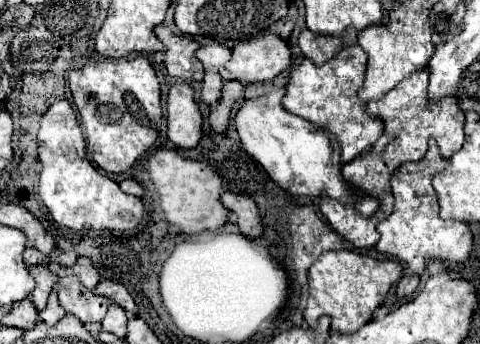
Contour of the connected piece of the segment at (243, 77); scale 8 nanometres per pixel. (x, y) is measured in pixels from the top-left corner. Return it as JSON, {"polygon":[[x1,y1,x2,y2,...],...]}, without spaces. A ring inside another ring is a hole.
{"polygon":[[261,33,233,47,231,59,219,67,219,75,225,81,249,85,277,77,289,63,291,51,287,43,273,33]]}

